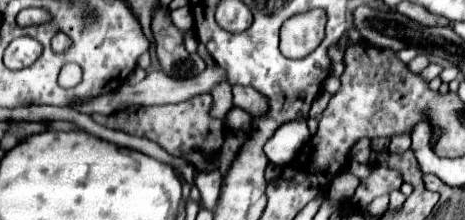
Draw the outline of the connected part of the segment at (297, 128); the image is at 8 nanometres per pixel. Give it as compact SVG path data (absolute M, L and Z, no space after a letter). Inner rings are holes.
M290 121L276 129L276 133L264 145L264 153L268 157L276 157L276 163L290 163L300 147L310 137L306 121Z

